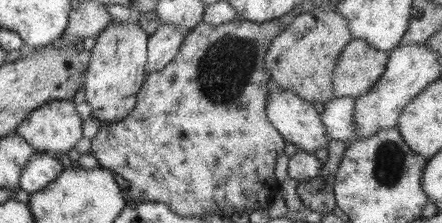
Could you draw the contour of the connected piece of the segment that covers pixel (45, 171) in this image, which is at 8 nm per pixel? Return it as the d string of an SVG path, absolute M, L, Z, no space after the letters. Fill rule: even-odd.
M33 152L21 172L18 186L32 194L47 187L64 170L57 155L48 152Z

